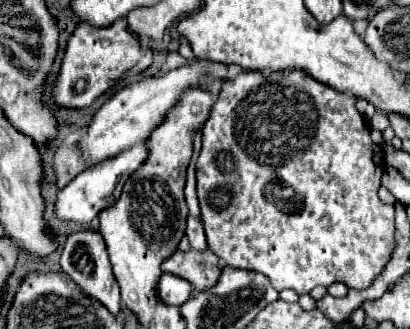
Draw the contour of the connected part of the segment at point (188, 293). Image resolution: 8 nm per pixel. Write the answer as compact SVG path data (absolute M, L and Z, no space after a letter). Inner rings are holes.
M165 273L159 281L159 295L161 299L167 303L167 305L183 305L189 297L193 297L193 287L189 281L177 277L177 275L171 275L171 273Z

